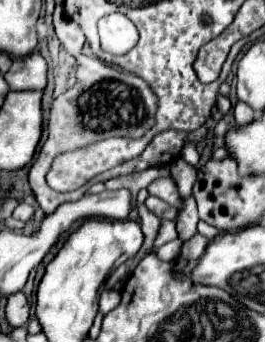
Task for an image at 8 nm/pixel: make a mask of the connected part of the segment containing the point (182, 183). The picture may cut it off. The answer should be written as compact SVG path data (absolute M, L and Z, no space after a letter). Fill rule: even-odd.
M176 159L170 165L170 177L174 179L180 197L188 197L192 193L192 185L196 181L196 167L188 165L184 159Z

